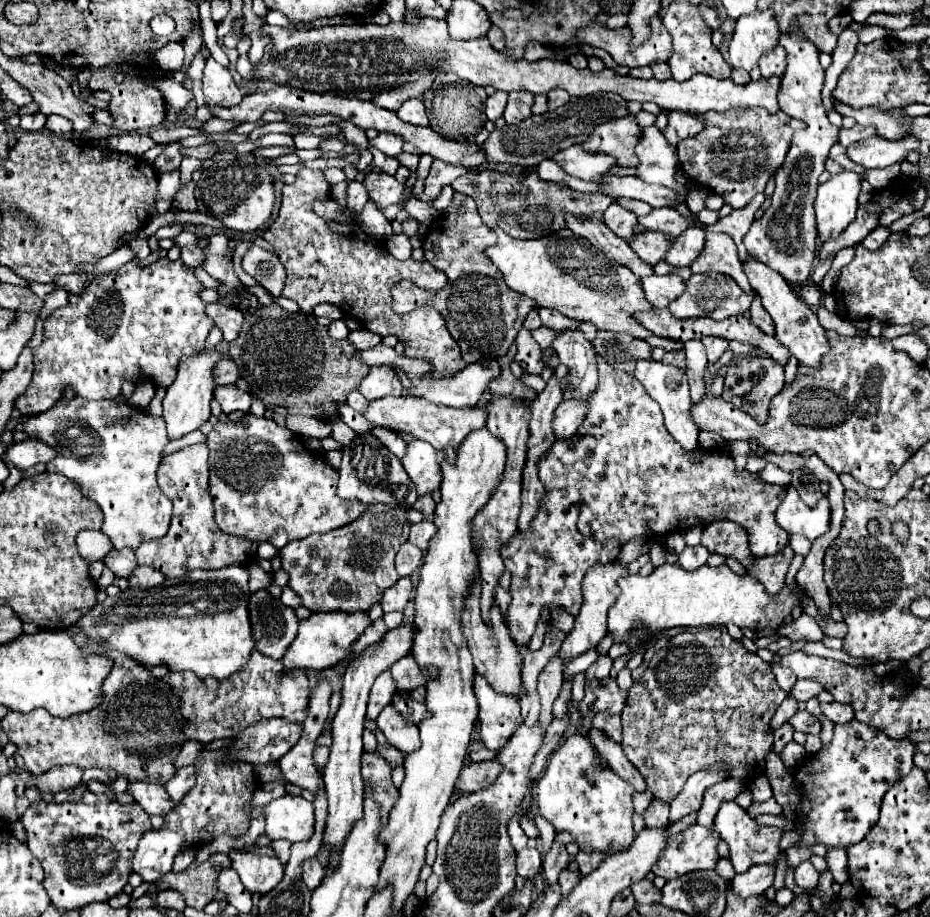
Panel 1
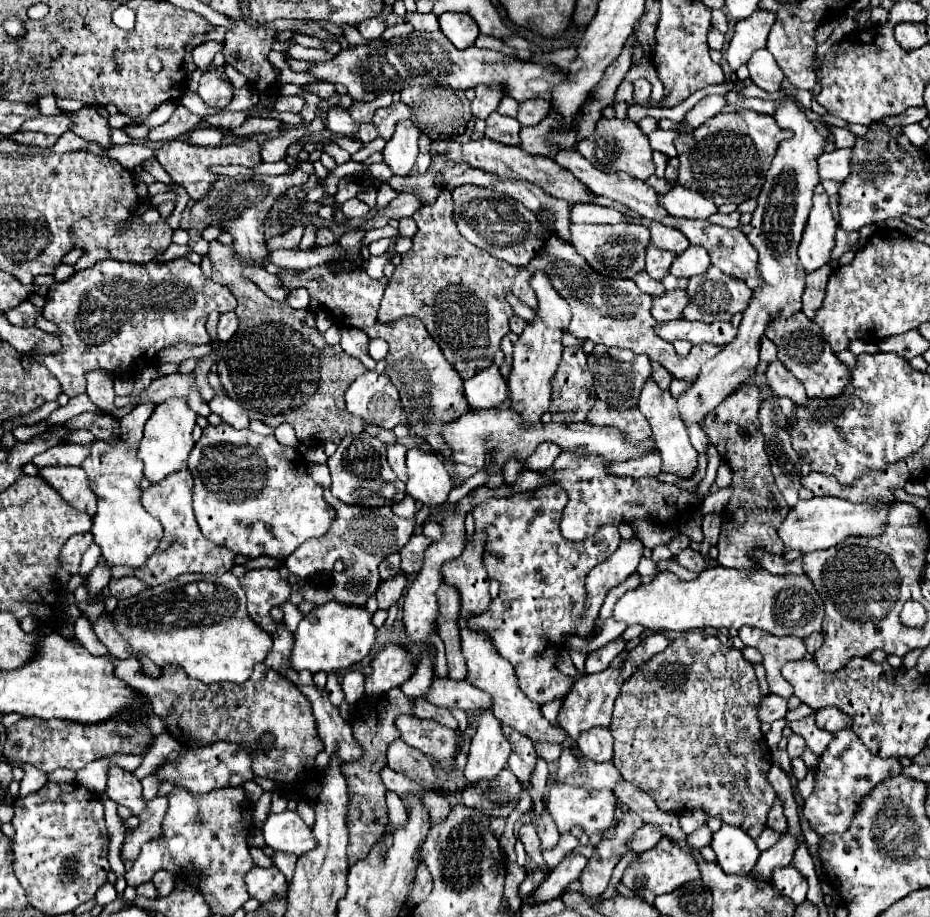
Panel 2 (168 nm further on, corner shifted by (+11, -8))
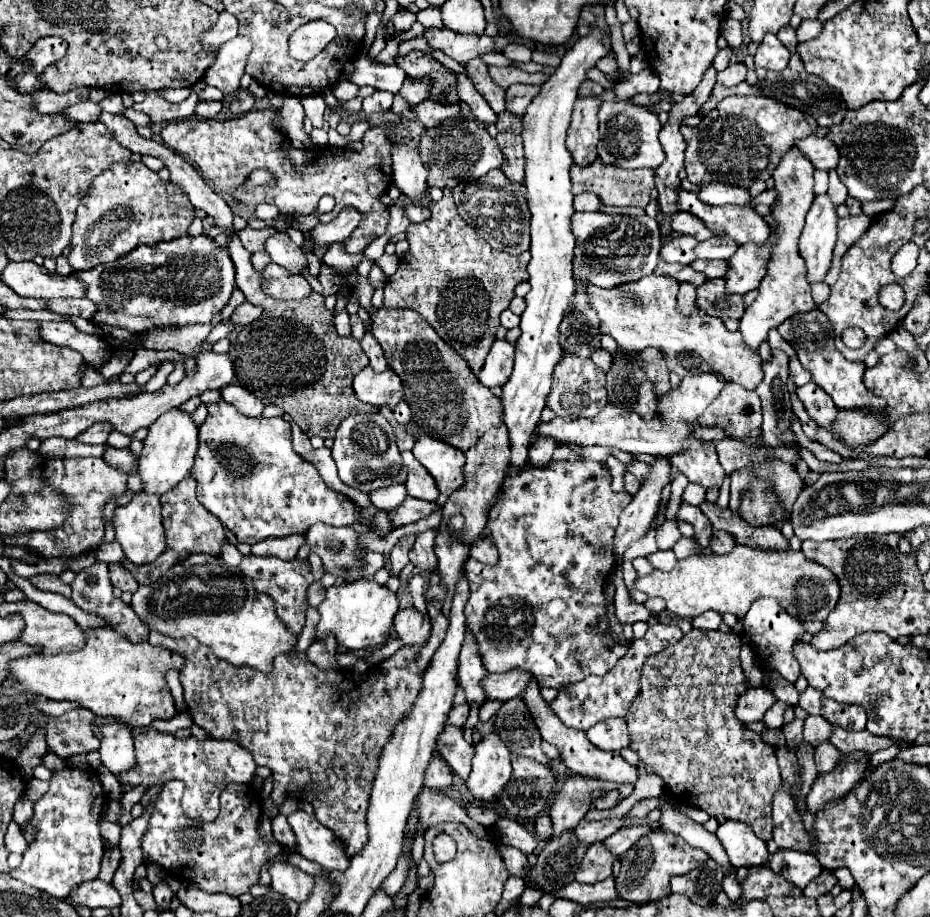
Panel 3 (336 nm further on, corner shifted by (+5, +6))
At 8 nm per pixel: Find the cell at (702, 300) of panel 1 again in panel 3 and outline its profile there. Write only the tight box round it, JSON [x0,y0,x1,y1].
[723,240,771,294]

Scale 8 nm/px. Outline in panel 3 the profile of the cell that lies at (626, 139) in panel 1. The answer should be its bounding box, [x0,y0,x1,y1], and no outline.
[597,102,665,170]

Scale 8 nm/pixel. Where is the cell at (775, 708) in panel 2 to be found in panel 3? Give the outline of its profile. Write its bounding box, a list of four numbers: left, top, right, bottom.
[735,686,777,724]

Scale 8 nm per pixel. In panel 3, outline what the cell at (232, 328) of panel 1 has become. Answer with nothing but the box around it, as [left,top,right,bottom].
[231,302,261,326]

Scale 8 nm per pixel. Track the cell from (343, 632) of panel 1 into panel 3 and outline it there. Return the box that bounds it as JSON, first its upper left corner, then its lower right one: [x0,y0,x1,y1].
[317,580,399,650]

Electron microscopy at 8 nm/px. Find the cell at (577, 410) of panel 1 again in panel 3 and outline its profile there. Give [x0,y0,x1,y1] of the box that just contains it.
[529,438,557,468]

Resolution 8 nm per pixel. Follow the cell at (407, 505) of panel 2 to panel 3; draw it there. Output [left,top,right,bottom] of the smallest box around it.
[369,484,407,508]

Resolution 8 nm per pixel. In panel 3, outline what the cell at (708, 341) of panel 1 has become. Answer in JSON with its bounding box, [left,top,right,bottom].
[579,274,761,390]

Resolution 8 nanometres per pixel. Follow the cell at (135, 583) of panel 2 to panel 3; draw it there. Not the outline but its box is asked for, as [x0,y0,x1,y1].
[109,564,139,594]

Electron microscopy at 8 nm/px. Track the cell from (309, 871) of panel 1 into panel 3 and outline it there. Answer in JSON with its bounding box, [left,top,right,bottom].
[271,814,297,850]

